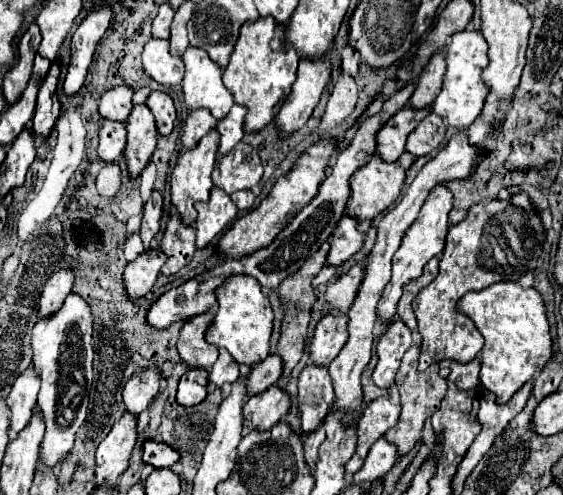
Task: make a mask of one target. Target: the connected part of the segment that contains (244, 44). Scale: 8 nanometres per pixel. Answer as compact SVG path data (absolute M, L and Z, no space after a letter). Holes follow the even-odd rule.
M272 16L258 18L256 22L248 22L240 28L240 36L234 46L230 64L224 70L224 84L234 94L234 100L238 104L234 104L228 116L220 120L216 126L216 130L222 134L220 150L218 150L220 154L226 154L230 148L234 148L234 144L242 140L244 128L246 132L256 132L264 128L268 122L272 122L272 118L276 116L284 100L290 96L290 88L296 80L296 68L298 68L300 58L296 52L274 52L270 48L270 40L274 36L286 38L286 28L284 24L278 24ZM242 104L248 108L248 114Z

